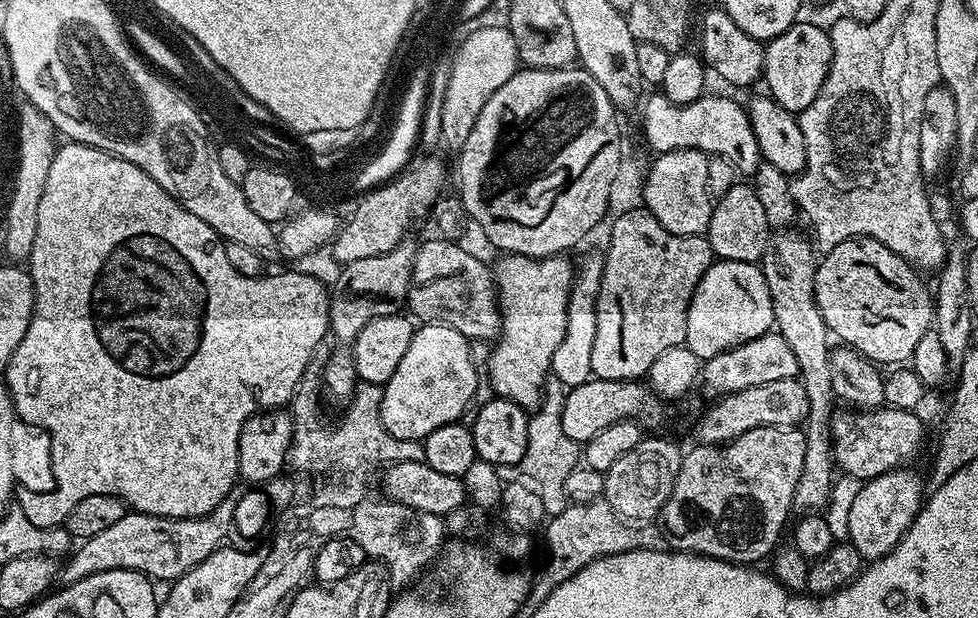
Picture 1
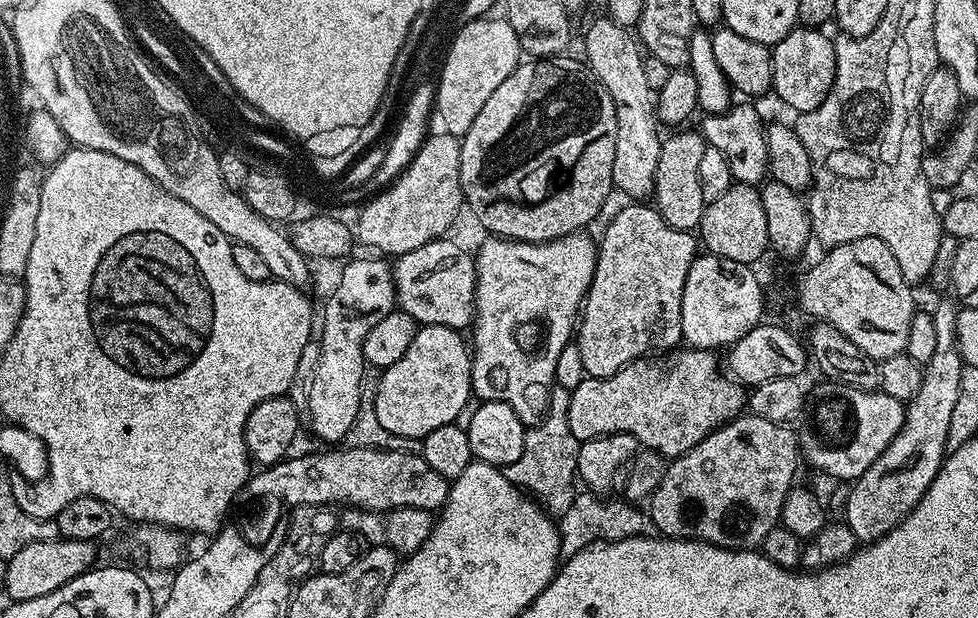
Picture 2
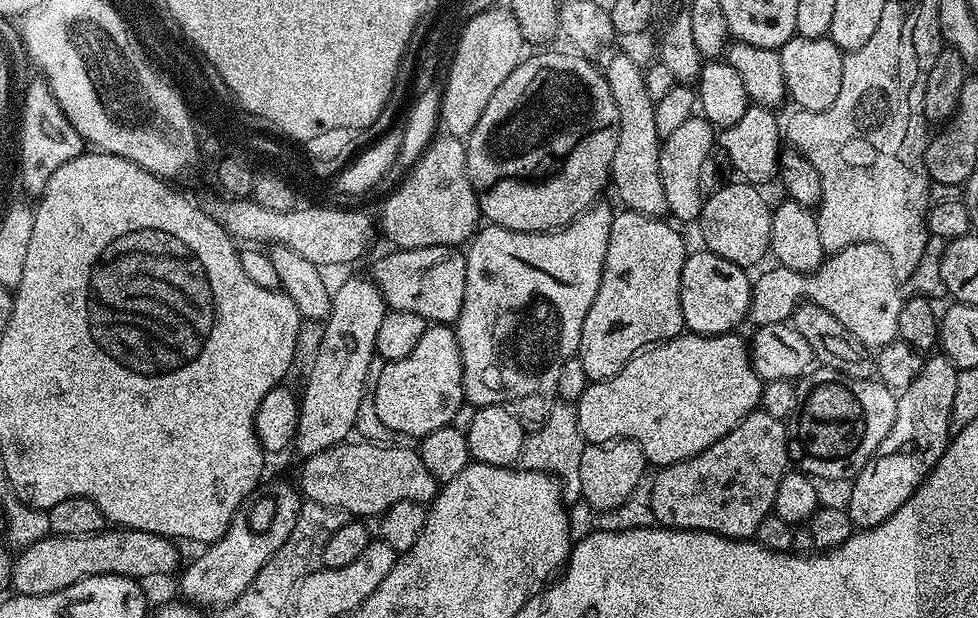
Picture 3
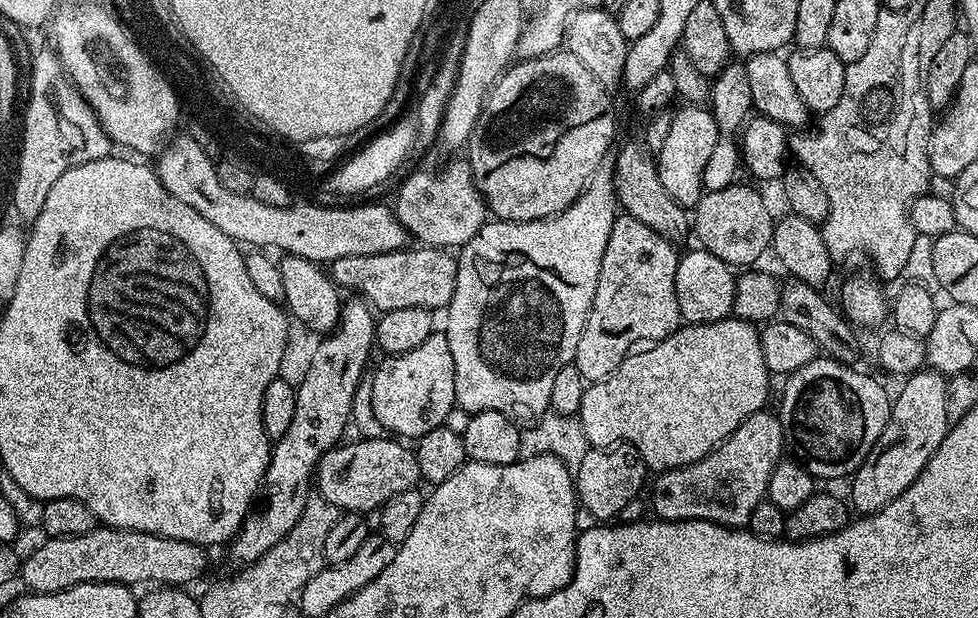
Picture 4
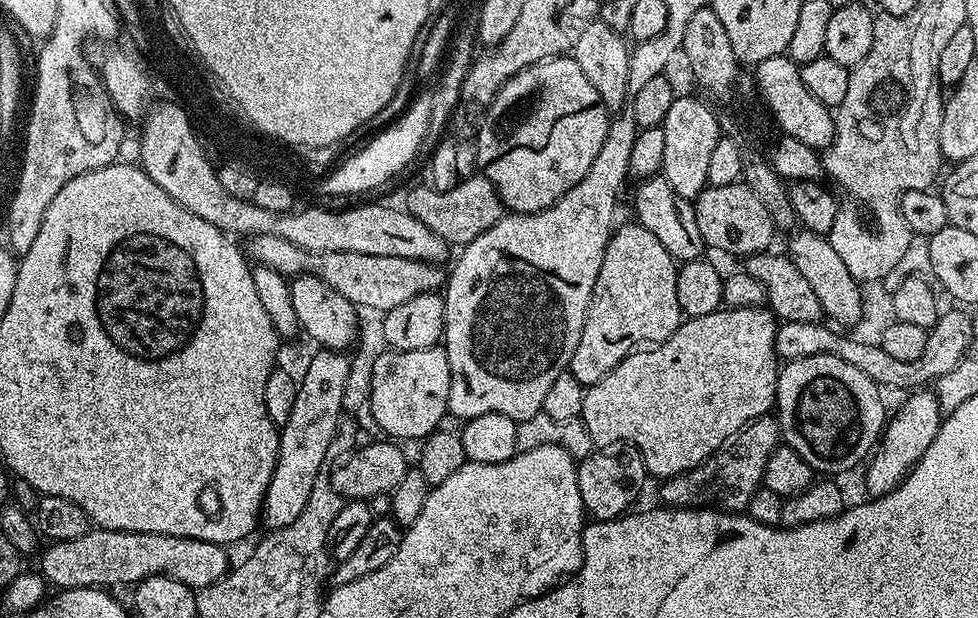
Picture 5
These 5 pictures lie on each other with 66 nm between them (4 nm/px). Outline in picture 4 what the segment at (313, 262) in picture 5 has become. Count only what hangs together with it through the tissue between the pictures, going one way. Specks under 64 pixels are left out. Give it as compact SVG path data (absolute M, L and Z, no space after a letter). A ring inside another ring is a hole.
M412 246L386 254L338 258L331 261L330 275L341 289L357 292L360 295L357 297L363 298L380 314L407 308L444 310L454 294L456 261L457 257L443 248Z

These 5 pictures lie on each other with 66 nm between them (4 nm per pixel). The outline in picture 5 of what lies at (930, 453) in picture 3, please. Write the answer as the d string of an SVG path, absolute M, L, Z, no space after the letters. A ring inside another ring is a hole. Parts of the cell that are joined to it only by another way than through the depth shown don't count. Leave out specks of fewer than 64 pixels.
M923 388L913 391L907 396L909 397L898 412L893 417L892 415L889 417L885 429L881 433L878 447L865 467L865 470L867 469L866 488L871 497L884 496L899 487L905 476L912 471L913 465L929 448L940 429L942 413L935 393Z

